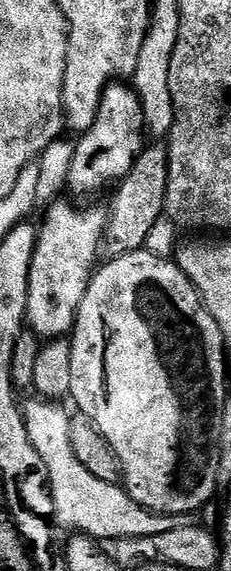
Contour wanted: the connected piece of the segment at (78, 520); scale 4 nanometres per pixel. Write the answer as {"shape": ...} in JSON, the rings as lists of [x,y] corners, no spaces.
{"shape":[[[32,399],[26,405],[23,405],[23,416],[25,418],[25,430],[39,459],[45,464],[45,476],[49,491],[53,495],[53,517],[58,526],[66,525],[78,534],[96,539],[98,542],[116,543],[124,541],[126,537],[154,537],[155,535],[164,535],[166,531],[175,531],[179,527],[195,527],[199,524],[196,516],[188,513],[180,513],[174,517],[167,517],[159,513],[152,513],[150,509],[144,509],[141,505],[130,499],[128,493],[120,484],[103,479],[95,479],[87,467],[83,467],[77,459],[70,445],[69,423],[70,414],[65,414],[60,404],[44,399]]]}

